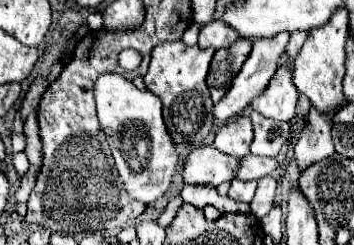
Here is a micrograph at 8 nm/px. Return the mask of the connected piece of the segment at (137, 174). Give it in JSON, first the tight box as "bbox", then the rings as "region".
{"bbox":[95,72,179,204],"region":[[[105,72],[95,82],[95,102],[101,128],[107,136],[119,176],[131,198],[153,204],[165,194],[175,174],[179,156],[161,116],[161,102],[149,90],[137,90],[125,76]]]}

